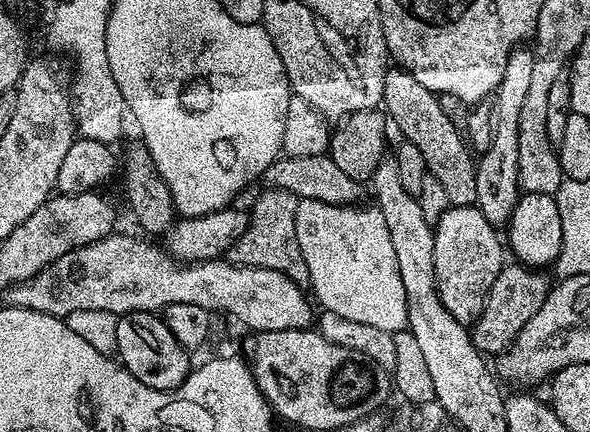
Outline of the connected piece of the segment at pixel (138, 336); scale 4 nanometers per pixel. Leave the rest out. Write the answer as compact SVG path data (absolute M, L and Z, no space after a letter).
M130 311L120 316L119 341L115 352L116 358L122 367L127 368L147 389L173 391L189 376L191 370L190 352L186 351L179 341L167 329L164 318L151 311Z

